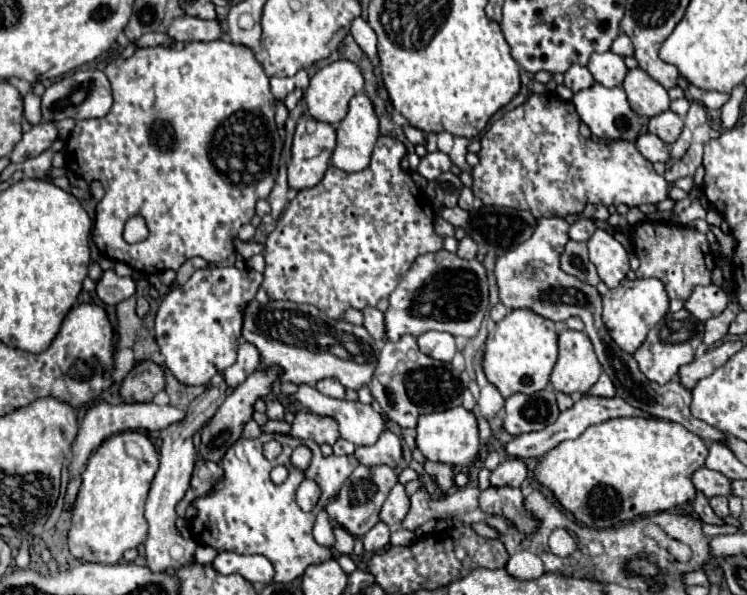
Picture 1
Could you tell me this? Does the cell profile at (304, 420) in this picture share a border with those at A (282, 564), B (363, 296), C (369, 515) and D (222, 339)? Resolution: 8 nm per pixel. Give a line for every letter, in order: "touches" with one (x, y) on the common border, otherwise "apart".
A: touches (304, 438)
B: apart
C: apart
D: apart

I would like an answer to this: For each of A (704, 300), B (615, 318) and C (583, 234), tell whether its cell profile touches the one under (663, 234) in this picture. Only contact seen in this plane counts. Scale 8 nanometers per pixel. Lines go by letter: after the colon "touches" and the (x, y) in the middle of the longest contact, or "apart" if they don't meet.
A: touches (694, 287)
B: touches (657, 279)
C: apart

